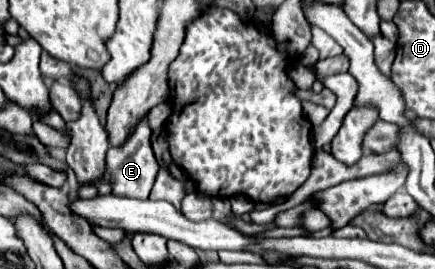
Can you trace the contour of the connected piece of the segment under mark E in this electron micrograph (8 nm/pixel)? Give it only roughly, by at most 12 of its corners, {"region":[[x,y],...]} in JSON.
{"region":[[148,124],[106,154],[114,194],[148,198],[158,162]]}

